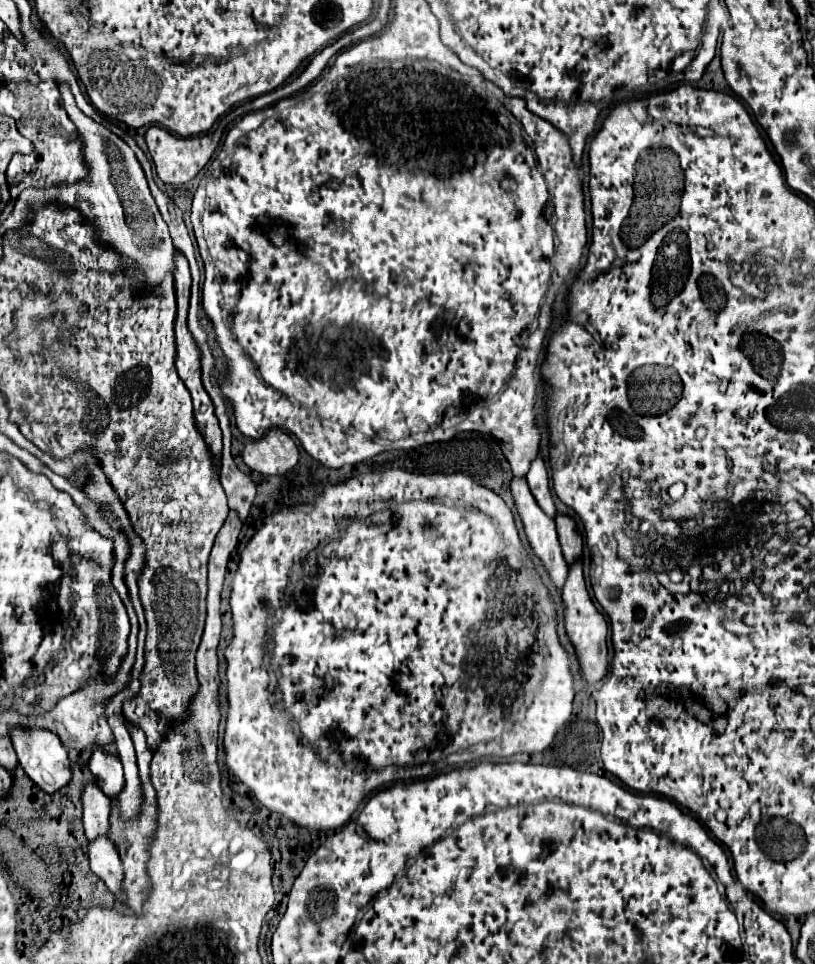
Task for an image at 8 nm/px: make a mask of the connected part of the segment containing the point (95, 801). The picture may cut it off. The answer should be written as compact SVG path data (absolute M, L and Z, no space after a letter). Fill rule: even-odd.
M88 783L84 787L84 829L86 829L86 837L90 841L98 839L98 837L108 837L110 833L110 799L100 791L100 787L96 787L94 783Z

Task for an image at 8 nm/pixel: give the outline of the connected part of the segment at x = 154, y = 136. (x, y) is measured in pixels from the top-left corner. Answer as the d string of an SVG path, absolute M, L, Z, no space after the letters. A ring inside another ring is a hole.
M220 123L218 131L208 133L208 135L196 135L196 137L178 137L166 129L150 127L146 133L146 145L148 145L148 151L152 155L152 163L156 167L158 177L162 179L162 183L182 185L182 183L188 183L190 179L194 179L206 167L212 153L216 151L216 145L218 145L220 135L222 135L220 129L224 129L224 127L226 125Z

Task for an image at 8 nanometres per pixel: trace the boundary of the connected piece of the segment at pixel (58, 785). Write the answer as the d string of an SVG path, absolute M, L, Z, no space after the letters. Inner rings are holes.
M16 727L12 729L12 743L20 759L20 767L42 791L52 795L70 783L72 761L70 761L66 747L60 743L60 739L56 739L56 735L50 735L50 731L44 731L44 729L18 729Z

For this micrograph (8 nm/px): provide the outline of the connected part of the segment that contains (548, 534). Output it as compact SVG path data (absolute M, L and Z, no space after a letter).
M512 479L512 497L518 509L518 515L524 525L526 539L532 547L532 553L542 561L546 567L554 587L558 593L562 593L562 587L568 577L568 565L564 563L564 557L560 555L560 541L556 535L556 525L548 515L536 507L536 501L532 499L532 493L528 491L526 479Z

